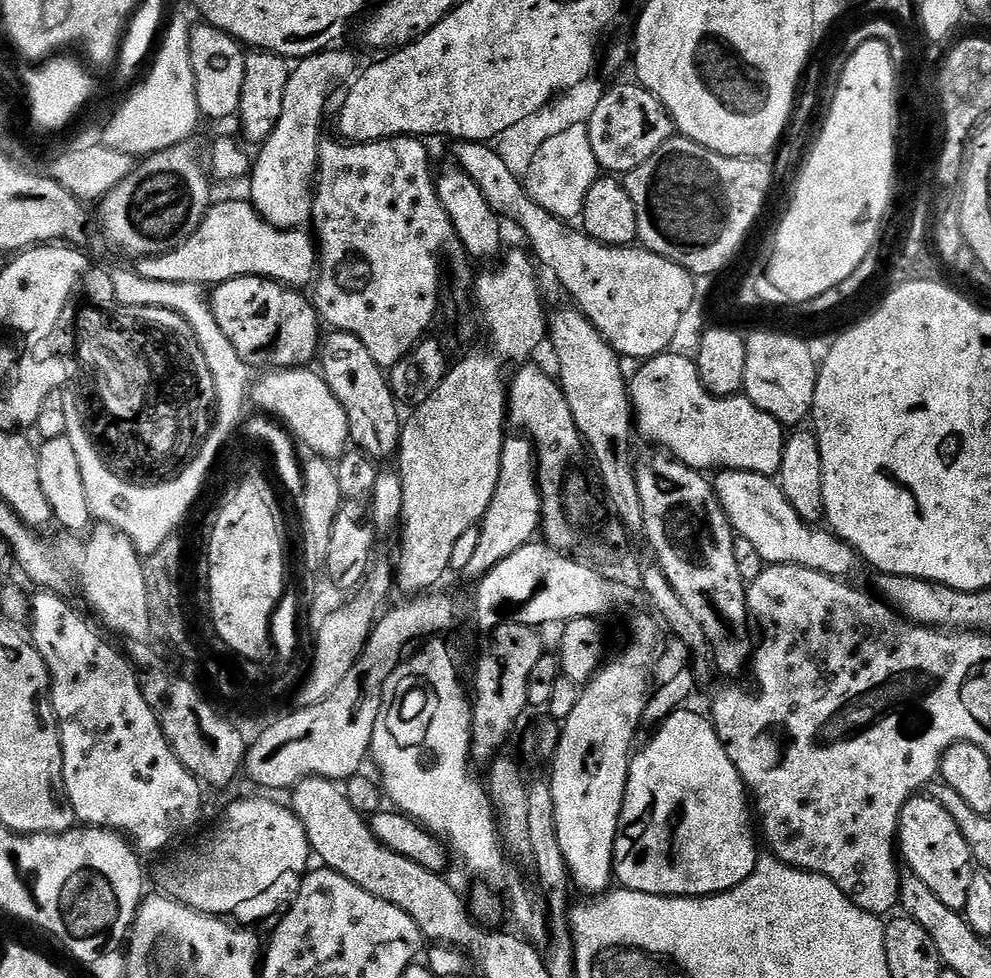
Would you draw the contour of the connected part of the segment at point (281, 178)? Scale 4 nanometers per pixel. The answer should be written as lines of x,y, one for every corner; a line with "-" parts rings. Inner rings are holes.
324,49
295,63
282,98
282,115
270,138
259,147
257,158
255,155
248,178
248,196
256,212
275,228
301,229
311,221
324,108
337,88
357,71
355,56
338,49

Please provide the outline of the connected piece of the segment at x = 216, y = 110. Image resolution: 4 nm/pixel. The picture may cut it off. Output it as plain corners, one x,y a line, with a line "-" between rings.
193,23
190,34
190,64
194,66
194,84
201,117
228,120
237,115
242,102
242,82
246,78
245,49
239,40
212,24

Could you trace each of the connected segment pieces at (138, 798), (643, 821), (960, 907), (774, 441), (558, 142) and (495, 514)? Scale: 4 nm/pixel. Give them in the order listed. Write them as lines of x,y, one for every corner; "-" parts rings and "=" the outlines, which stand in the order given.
40,590
35,593
30,600
30,625
32,624
32,632
30,631
30,639
32,645
38,650
38,654
42,654
42,658
46,662
48,672
52,676
52,705
54,706
54,714
56,720
60,724
60,741
62,742
62,770
64,771
64,789
68,795
70,806
74,806
74,814
77,821
81,825
91,826
94,828
110,828
113,832
119,832
128,837
129,841
134,845
137,853
141,857
147,858
155,852
163,850
167,844
172,844
179,838
183,832
188,832
200,820
200,811
204,808
204,796
202,785
195,776
192,776
186,770
186,766
182,766
182,762
178,762
178,758
174,754
174,750
170,750
170,746
166,742
166,738
160,729
158,718
154,714
154,710
150,710
150,706
144,697
144,691
140,688
140,676
138,672
132,669
132,664
115,648
112,644
107,644
66,601
63,600
61,593
56,590
=
677,710
671,712
661,722
660,727
655,729
653,736
656,737
641,752
639,749
630,761
628,785
624,795
624,805
620,811
618,834
616,835
614,854
612,855
614,880
621,889
650,894
651,896
671,896
673,898
677,896
687,896
689,898
693,896
717,896
720,892
728,892
734,886
746,882
746,878
750,878
750,874
756,865
758,859
756,840
758,844
758,836
754,831
754,816
750,811
750,793
744,786
744,779
738,774
734,762
730,762
711,719
707,715
699,716
696,712
688,711
=
917,794
906,802
906,806
902,806
896,834
899,859
914,870
914,874
918,874
918,878
922,878
922,882
926,882
930,891
937,898
942,898
946,906
963,913
974,875
974,861
966,838
962,838
962,830
958,830
958,822
954,822
954,818
950,818
950,814
946,814
931,795
=
669,350
660,356
653,356
650,360
645,360
639,365
640,368
636,372
636,377
630,380
630,395
632,401
632,411
634,413
634,428
644,440
649,440
649,445
655,446
657,449
663,450
665,453
671,454
676,459
682,461
686,466
697,470
742,470
743,472
757,472
763,476
775,477
779,473
782,466
782,454
784,453
784,441
786,439
785,425
779,424
774,418
770,418
770,414
766,414
766,410
758,410
758,406
754,406
754,402
750,402
747,396
737,394
735,396
712,396
706,390
706,386
702,386
700,375
696,369
695,359
691,355
680,355
676,351
=
587,124
567,127
562,134
549,138
538,149
527,176
523,177
528,196
559,220
572,222
583,217
584,203
590,188
602,176
598,158
594,158
594,149
590,147
590,134
=
509,435
504,441
498,486
479,525
478,550
474,550
474,558
470,558
462,570
462,576
469,582
478,581
490,574
490,570
494,570
498,562
510,558
514,550
522,550
522,546
533,543
535,536
532,535
541,531
538,465
531,443
523,435
520,436

